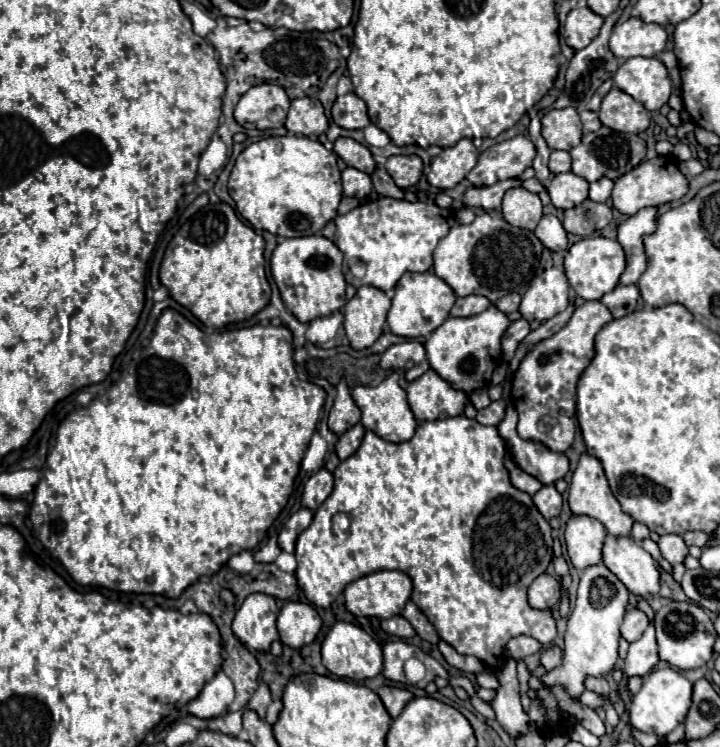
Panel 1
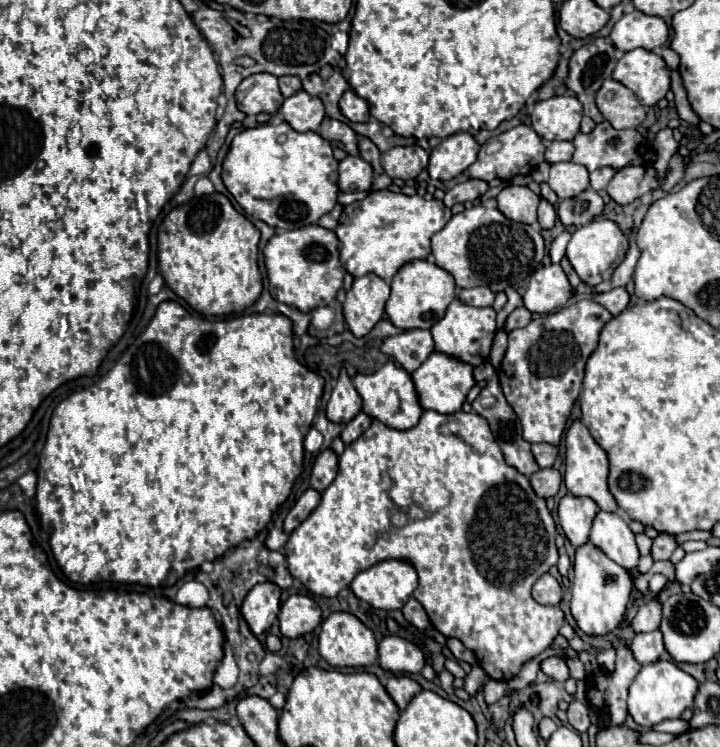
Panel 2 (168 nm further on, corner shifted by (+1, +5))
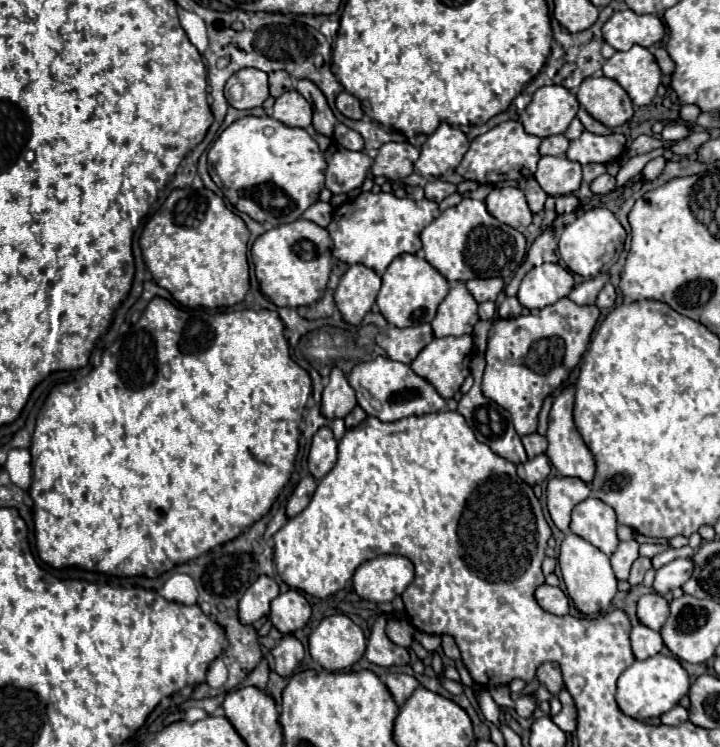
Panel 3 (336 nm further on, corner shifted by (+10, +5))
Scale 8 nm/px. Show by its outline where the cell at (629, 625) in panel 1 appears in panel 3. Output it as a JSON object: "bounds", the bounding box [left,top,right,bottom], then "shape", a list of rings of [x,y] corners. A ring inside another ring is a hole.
{"bounds":[638,594,670,630],"shape":[[[646,594],[638,600],[638,618],[644,626],[650,626],[652,630],[660,630],[670,616],[668,600],[660,594]]]}

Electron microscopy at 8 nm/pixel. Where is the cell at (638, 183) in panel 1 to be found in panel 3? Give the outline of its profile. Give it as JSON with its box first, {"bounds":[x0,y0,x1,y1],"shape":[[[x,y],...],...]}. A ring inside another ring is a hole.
{"bounds":[590,174,616,194],"shape":[[[602,174],[602,176],[598,176],[598,178],[592,180],[590,190],[592,190],[592,194],[608,194],[608,192],[614,190],[614,182],[616,180],[610,174]]]}

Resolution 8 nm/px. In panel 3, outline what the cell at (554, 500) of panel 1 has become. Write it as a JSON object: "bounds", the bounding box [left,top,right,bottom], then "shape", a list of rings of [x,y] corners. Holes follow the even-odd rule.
{"bounds":[518,454,550,486],"shape":[[[544,454],[528,458],[524,464],[518,464],[518,476],[524,482],[528,482],[530,486],[544,482],[548,478],[548,474],[550,474],[550,462]]]}

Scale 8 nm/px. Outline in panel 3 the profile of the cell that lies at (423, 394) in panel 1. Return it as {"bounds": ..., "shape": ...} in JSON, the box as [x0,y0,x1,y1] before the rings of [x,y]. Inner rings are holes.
{"bounds":[410,334,474,398],"shape":[[[468,334],[434,338],[410,366],[418,376],[432,382],[444,398],[452,398],[470,374],[472,348],[474,340]]]}

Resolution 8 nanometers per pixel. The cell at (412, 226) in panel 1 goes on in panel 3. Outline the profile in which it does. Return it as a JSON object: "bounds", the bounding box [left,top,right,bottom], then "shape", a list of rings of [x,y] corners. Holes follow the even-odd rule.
{"bounds":[326,192,438,274],"shape":[[[362,192],[354,202],[344,202],[340,208],[336,208],[332,222],[326,228],[334,242],[332,254],[346,264],[362,262],[364,266],[370,266],[374,272],[382,274],[396,256],[406,252],[416,254],[422,250],[420,232],[434,218],[438,218],[438,214],[438,204],[426,198],[420,206],[410,198],[396,198],[394,194]]]}

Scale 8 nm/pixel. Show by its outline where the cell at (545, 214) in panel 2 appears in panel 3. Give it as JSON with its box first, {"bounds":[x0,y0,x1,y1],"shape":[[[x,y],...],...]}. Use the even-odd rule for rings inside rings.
{"bounds":[522,178,548,214],"shape":[[[530,178],[530,180],[524,184],[522,190],[524,190],[524,194],[526,194],[526,200],[528,200],[530,210],[532,210],[534,214],[536,214],[536,212],[542,212],[548,194],[538,186],[538,182],[536,182],[534,178]]]}

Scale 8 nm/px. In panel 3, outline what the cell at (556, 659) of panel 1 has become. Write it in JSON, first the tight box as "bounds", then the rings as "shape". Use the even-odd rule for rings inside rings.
{"bounds":[538,662,564,694],"shape":[[[546,662],[538,668],[538,680],[550,690],[550,694],[558,694],[562,688],[564,688],[564,682],[562,682],[562,672],[560,672],[560,666],[556,662]]]}

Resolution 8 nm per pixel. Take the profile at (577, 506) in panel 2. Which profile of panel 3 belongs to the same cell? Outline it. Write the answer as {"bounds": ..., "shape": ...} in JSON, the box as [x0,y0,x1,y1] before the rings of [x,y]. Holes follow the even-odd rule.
{"bounds":[546,476,590,530],"shape":[[[554,476],[548,480],[546,486],[546,496],[548,496],[548,512],[554,520],[554,524],[562,530],[570,530],[570,510],[586,500],[590,496],[590,486],[580,480],[580,478],[570,478],[570,476]]]}

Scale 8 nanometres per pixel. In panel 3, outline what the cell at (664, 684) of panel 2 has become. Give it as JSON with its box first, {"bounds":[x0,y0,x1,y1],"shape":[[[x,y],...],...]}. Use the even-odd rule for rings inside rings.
{"bounds":[616,654,690,720],"shape":[[[656,654],[646,660],[636,660],[620,674],[616,702],[626,716],[636,720],[650,720],[674,708],[680,702],[680,698],[688,692],[688,688],[690,688],[690,676],[680,664],[680,660]]]}

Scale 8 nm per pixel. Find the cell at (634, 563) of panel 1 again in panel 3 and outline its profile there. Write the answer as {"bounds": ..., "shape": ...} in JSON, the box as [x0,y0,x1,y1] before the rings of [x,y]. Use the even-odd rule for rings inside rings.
{"bounds":[570,498,618,554],"shape":[[[586,498],[580,504],[574,506],[572,510],[572,520],[570,520],[570,532],[576,536],[588,540],[596,548],[600,548],[604,554],[612,554],[618,546],[618,536],[616,536],[616,514],[598,498]]]}

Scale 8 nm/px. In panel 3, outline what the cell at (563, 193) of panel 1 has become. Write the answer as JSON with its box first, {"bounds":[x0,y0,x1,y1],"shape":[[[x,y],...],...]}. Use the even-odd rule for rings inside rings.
{"bounds":[534,156,582,196],"shape":[[[542,156],[534,178],[548,196],[574,194],[582,182],[582,166],[566,156]]]}

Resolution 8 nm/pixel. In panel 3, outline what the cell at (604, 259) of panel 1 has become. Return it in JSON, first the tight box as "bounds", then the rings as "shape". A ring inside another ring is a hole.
{"bounds":[558,208,626,278],"shape":[[[592,208],[584,214],[580,214],[572,224],[564,226],[558,242],[558,250],[566,266],[574,272],[580,274],[582,278],[594,278],[602,272],[606,264],[612,262],[616,248],[622,248],[626,240],[626,230],[618,222],[618,218],[608,210],[608,208]]]}

